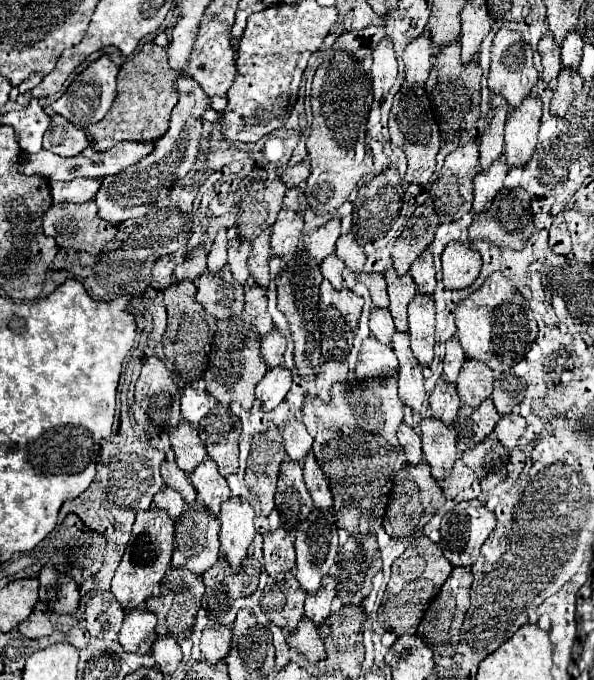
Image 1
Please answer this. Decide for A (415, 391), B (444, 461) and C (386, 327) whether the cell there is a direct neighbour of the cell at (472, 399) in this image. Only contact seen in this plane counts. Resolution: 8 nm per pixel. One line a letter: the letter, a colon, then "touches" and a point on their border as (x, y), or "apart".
A: apart
B: apart
C: apart

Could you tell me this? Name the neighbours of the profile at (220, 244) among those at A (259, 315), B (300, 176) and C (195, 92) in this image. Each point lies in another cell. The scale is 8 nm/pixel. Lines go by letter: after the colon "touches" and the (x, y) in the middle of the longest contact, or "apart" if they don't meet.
A: apart
B: apart
C: apart

